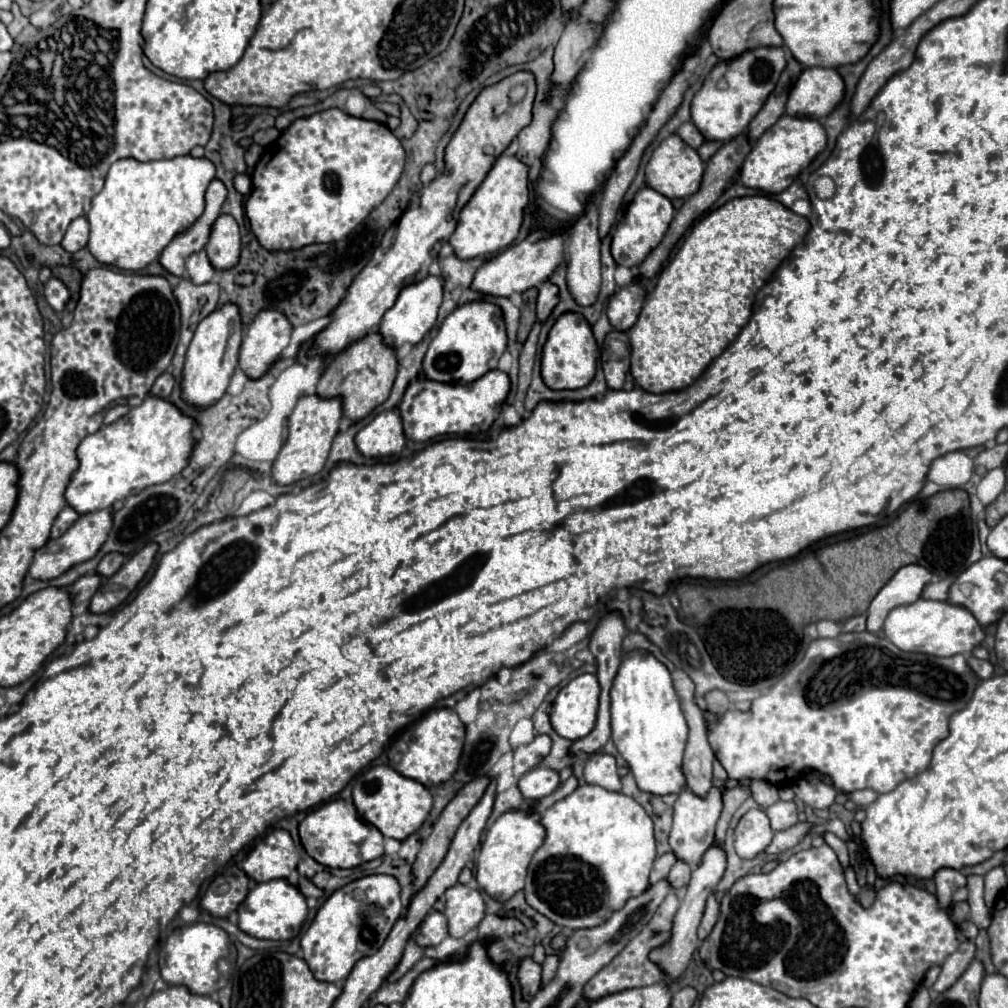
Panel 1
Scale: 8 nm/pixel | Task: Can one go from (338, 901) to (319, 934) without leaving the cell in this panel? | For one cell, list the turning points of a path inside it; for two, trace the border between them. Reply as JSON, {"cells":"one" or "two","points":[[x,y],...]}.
{"cells":"one","points":[[321,922]]}

